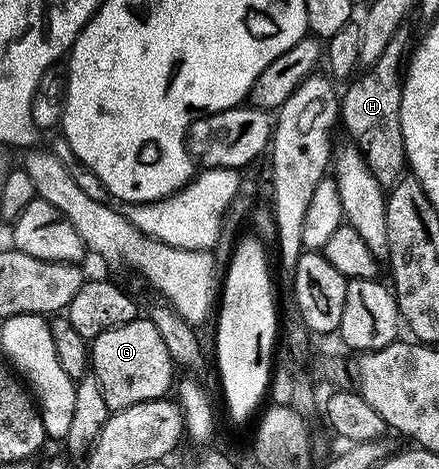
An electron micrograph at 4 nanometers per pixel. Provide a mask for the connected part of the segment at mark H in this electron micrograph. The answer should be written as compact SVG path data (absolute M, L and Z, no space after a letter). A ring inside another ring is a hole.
M403 26L400 30L396 30L396 34L392 34L391 40L388 41L384 54L380 54L380 58L375 64L369 65L365 69L366 72L355 75L349 81L347 92L343 91L340 96L340 124L346 127L346 132L353 145L362 152L362 156L366 159L368 167L371 168L372 174L379 180L383 186L392 186L403 175L404 169L407 167L406 151L404 150L404 142L402 141L402 131L400 130L400 102L402 101L402 84L398 80L398 67L402 64L402 55L406 52L406 47L410 44L409 27Z

